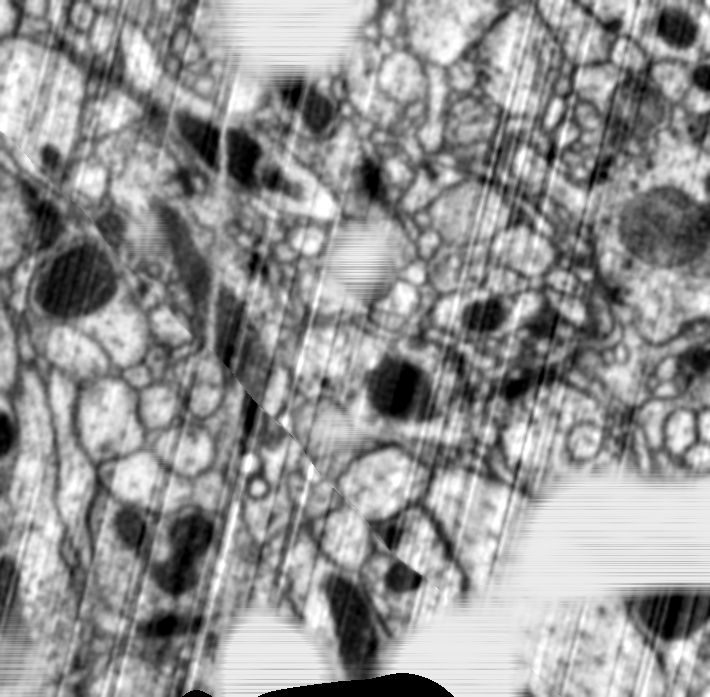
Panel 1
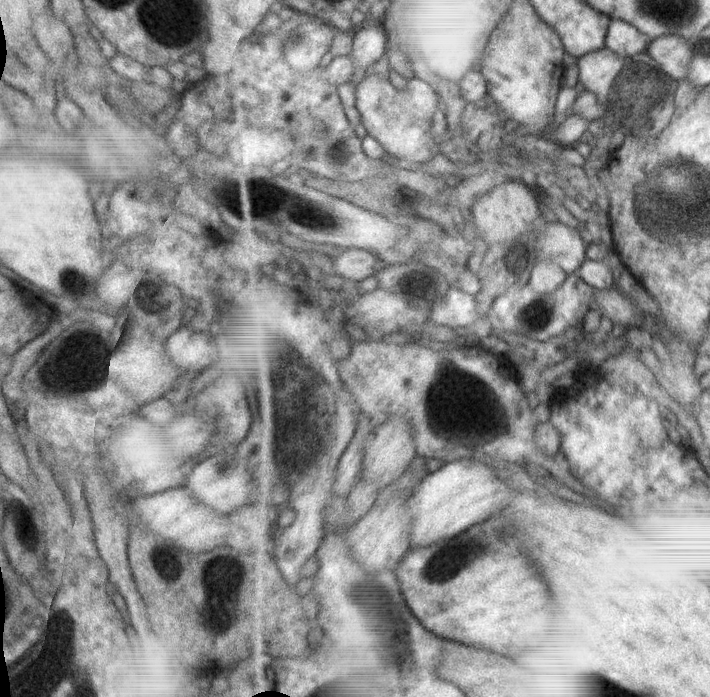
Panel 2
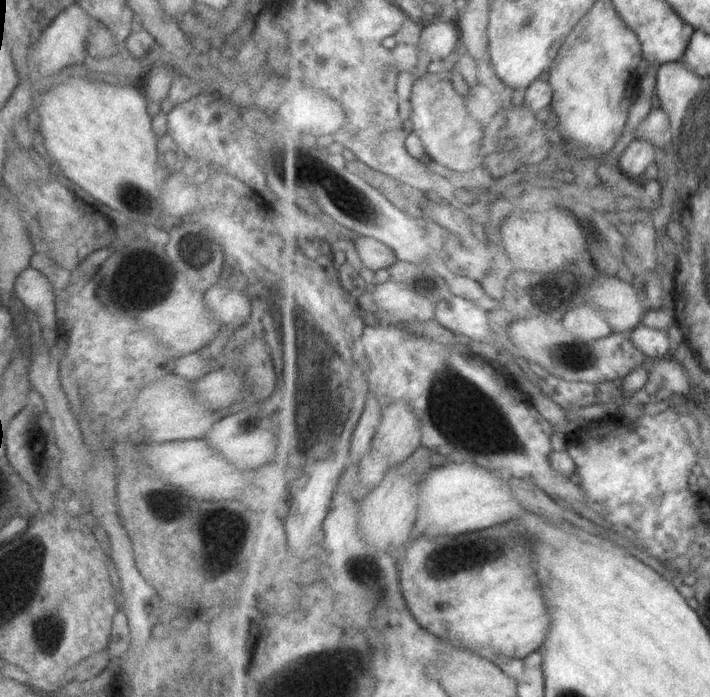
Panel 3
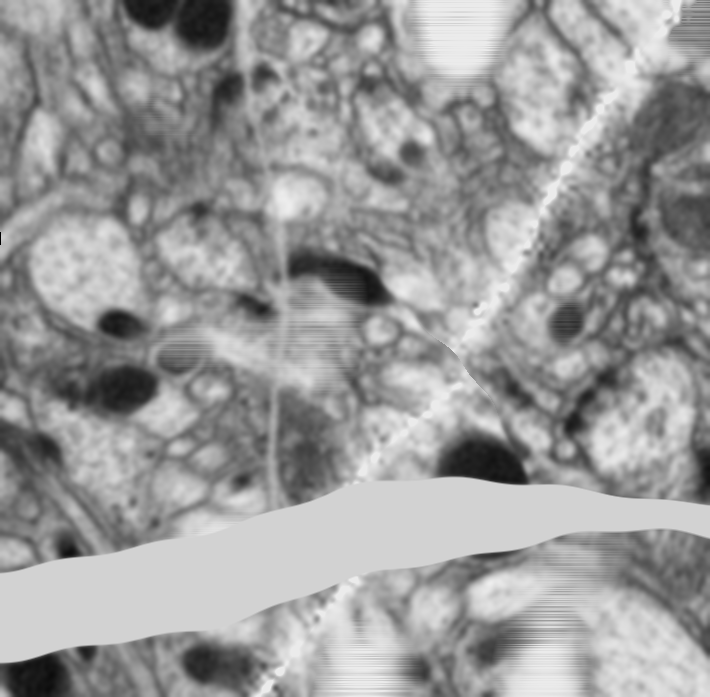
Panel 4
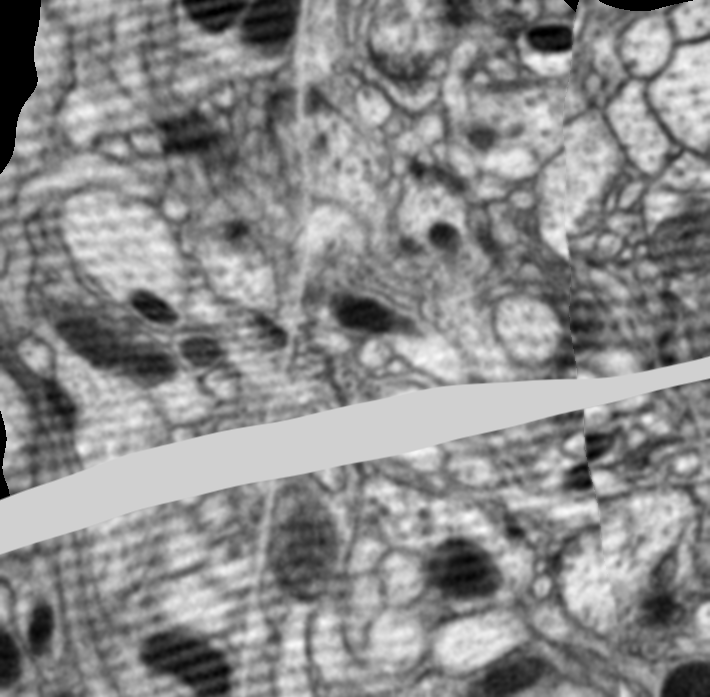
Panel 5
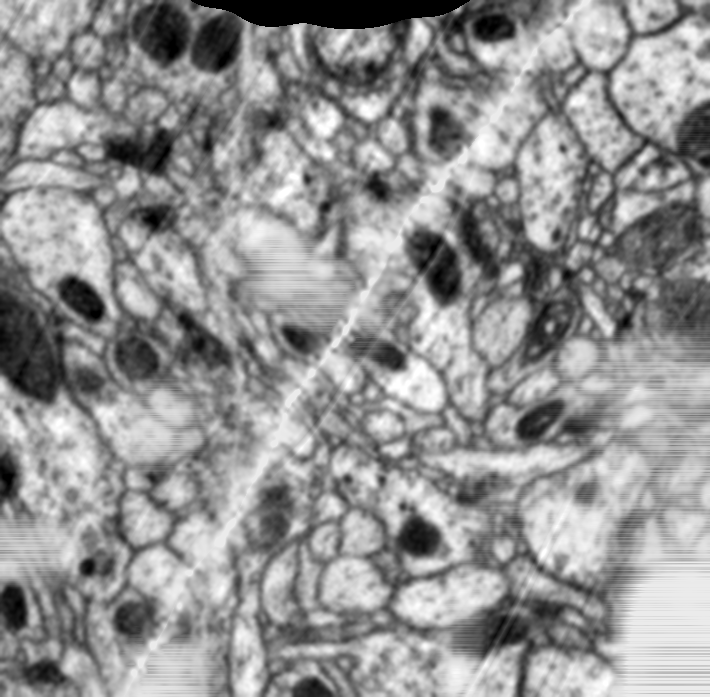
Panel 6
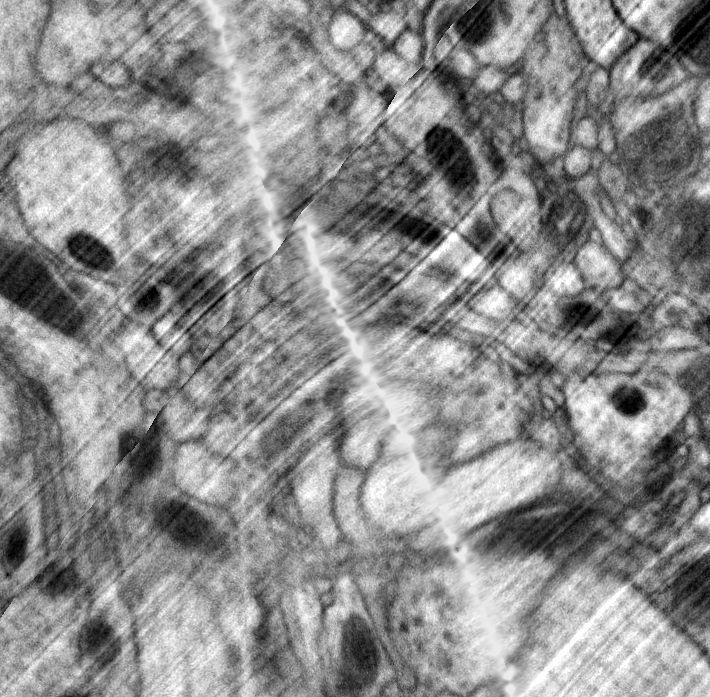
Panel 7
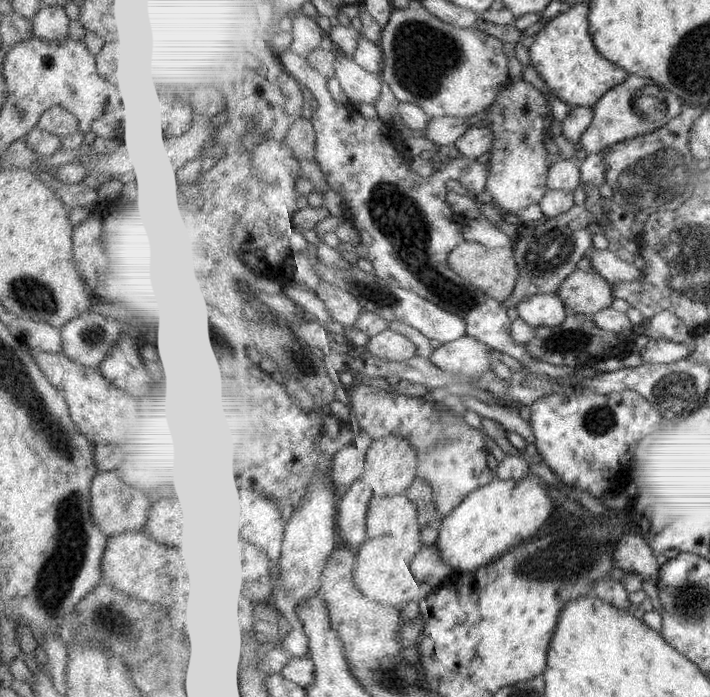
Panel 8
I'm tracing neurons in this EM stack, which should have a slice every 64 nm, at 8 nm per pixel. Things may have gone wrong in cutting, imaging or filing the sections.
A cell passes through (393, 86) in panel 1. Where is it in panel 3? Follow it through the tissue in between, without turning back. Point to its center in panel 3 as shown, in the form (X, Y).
(486, 103)

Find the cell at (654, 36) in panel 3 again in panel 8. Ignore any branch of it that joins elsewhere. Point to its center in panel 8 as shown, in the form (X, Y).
(579, 76)

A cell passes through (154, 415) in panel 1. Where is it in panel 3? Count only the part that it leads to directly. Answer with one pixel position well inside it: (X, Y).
(220, 388)

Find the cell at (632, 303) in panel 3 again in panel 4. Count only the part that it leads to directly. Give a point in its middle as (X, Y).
(593, 251)

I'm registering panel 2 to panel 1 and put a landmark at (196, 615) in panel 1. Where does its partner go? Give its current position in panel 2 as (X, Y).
(233, 656)

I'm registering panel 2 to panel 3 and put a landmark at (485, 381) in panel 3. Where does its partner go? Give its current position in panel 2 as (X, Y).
(479, 368)

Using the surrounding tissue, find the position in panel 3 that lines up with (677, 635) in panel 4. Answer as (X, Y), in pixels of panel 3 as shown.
(672, 600)

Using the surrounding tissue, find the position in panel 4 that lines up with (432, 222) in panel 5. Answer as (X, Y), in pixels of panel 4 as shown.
(398, 143)

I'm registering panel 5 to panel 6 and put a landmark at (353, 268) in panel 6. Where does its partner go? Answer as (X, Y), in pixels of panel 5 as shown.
(398, 237)

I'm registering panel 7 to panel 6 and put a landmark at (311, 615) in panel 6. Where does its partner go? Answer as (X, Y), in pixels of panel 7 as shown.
(355, 543)

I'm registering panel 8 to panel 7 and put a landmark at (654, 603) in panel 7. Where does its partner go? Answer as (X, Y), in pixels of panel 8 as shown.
(643, 625)

